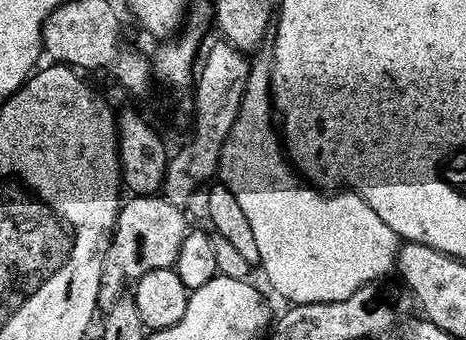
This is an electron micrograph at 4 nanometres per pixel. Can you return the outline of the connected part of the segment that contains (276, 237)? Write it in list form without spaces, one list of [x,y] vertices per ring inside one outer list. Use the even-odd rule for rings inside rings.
[[[264,59],[257,64],[255,61],[248,73],[248,89],[242,98],[240,116],[234,122],[232,132],[220,154],[222,183],[232,189],[234,198],[238,198],[246,219],[250,221],[250,230],[254,233],[254,243],[258,246],[260,255],[259,271],[264,271],[269,286],[282,299],[288,300],[284,302],[293,305],[345,300],[362,286],[379,281],[379,276],[393,271],[398,251],[398,233],[390,230],[390,226],[386,226],[386,222],[382,222],[382,218],[378,218],[378,214],[374,214],[374,210],[366,206],[358,193],[351,190],[332,190],[336,192],[327,196],[316,188],[307,188],[300,184],[293,165],[282,151],[277,133],[276,136],[272,133],[274,101],[268,93],[269,88],[269,61]]]

